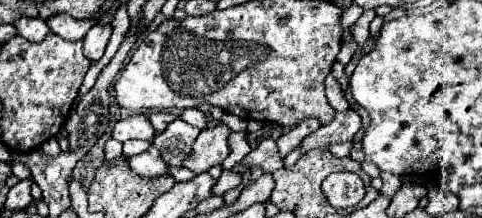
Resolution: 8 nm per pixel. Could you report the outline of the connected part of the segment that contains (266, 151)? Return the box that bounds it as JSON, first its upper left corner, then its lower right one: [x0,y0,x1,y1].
[240,139,284,173]

